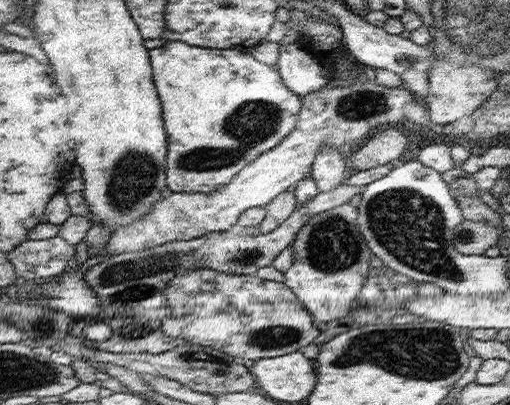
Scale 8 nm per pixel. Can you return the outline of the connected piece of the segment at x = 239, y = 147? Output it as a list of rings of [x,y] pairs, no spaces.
[[[168,41],[149,50],[152,77],[167,134],[166,187],[171,192],[211,193],[226,186],[256,157],[273,149],[295,127],[302,103],[271,65],[236,49],[209,49]]]

